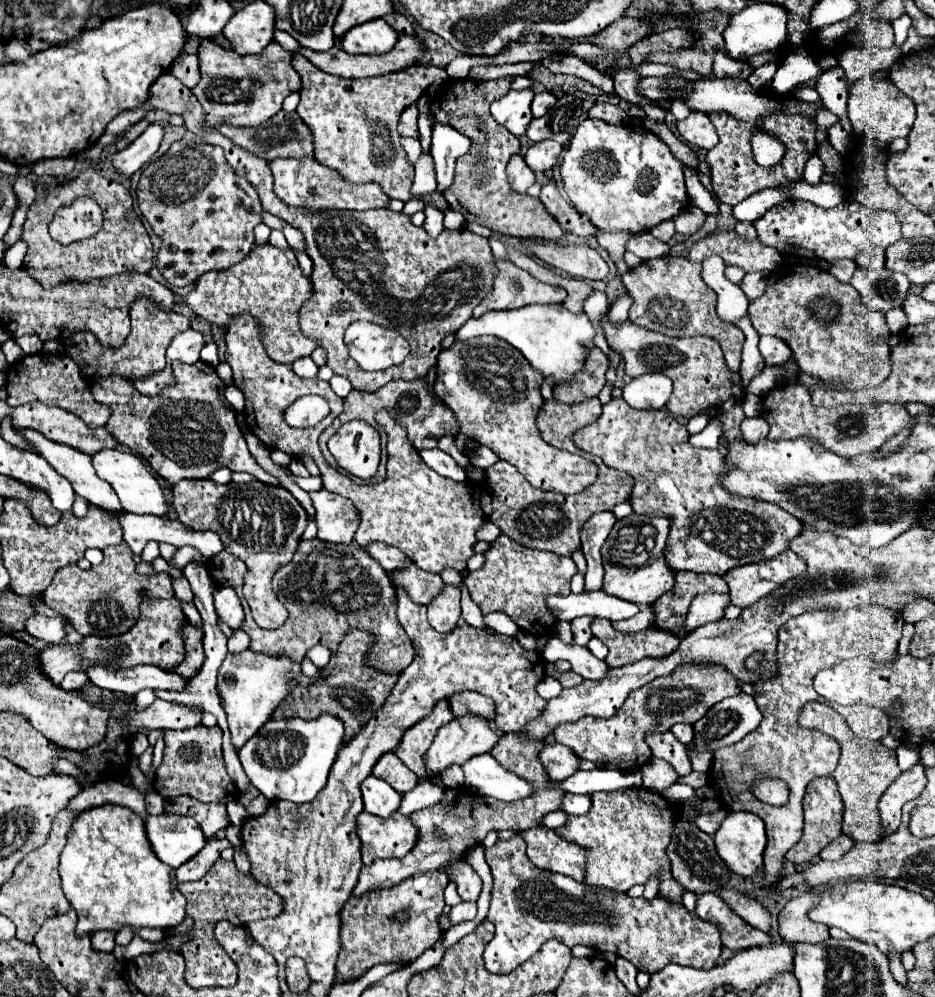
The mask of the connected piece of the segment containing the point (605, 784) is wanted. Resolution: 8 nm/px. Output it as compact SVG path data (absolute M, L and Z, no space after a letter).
M593 769L577 771L565 781L555 783L569 793L595 793L595 791L615 791L627 787L641 787L639 771L615 771L615 769Z

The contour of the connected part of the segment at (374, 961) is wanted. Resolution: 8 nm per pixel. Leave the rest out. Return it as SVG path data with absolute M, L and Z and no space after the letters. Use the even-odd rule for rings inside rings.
M431 871L401 881L391 889L349 897L347 905L341 911L341 951L337 959L339 977L343 981L357 981L373 965L407 965L413 963L423 951L431 949L441 937L439 915L445 907L443 889L447 881L449 879L445 871ZM399 913L407 913L407 919L399 921Z

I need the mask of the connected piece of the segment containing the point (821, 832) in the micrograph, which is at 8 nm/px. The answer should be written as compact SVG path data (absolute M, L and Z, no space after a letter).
M819 777L815 781L811 781L811 785L807 787L807 793L803 797L803 809L805 809L805 829L803 829L803 837L801 841L787 851L787 859L795 865L807 865L815 859L815 855L819 855L819 851L831 843L833 839L837 839L843 831L841 831L841 821L843 821L843 801L841 795L837 791L837 785L831 777Z

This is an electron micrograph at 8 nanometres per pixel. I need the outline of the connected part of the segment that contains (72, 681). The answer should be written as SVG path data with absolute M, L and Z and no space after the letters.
M71 671L71 673L67 673L67 677L61 681L61 685L65 687L65 689L71 689L71 691L77 691L77 689L81 689L83 685L87 685L89 683L89 677L85 675L85 673L81 673L81 671Z

